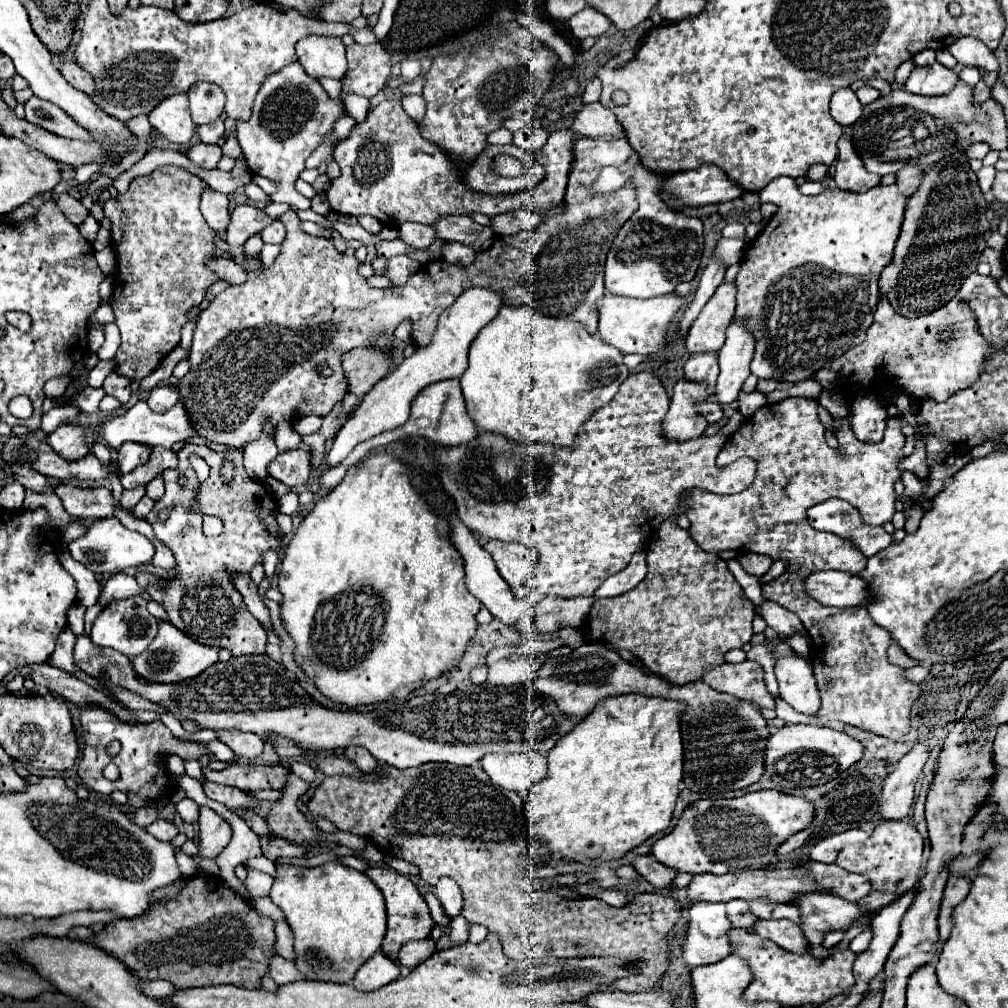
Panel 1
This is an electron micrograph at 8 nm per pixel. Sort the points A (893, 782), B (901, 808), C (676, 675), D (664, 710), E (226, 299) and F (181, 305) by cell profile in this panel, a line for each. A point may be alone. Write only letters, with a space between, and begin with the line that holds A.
A B
C
D
E
F

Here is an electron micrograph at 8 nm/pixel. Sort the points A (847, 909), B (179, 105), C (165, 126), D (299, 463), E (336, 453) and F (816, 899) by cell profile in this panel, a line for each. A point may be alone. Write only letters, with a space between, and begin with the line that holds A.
A F
B C
D
E

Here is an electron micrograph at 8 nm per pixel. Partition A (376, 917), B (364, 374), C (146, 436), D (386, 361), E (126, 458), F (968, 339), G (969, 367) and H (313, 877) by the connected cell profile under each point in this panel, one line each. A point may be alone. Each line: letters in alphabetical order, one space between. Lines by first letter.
A H
B D
C
E
F G

